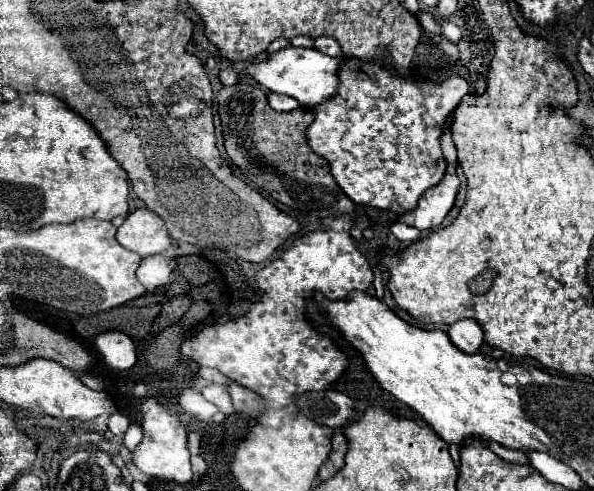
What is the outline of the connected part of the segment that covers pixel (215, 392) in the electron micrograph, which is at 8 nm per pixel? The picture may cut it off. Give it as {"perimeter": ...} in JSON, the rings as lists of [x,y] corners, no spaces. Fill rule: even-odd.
{"perimeter":[[[208,385],[208,387],[204,387],[202,395],[204,395],[210,403],[214,403],[224,415],[230,415],[230,413],[232,413],[232,407],[228,407],[230,395],[228,395],[226,385]]]}

